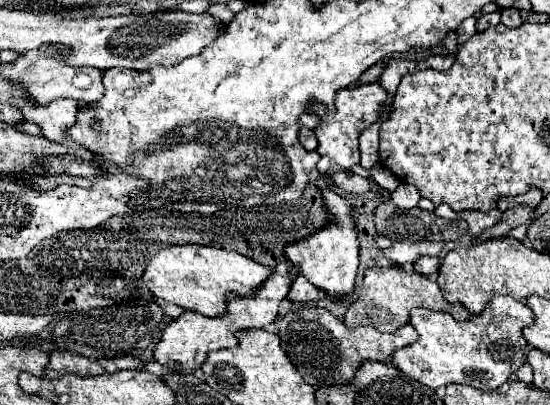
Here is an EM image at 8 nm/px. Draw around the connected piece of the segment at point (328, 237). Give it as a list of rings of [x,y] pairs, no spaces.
[[[325,187],[321,189],[323,195],[323,203],[329,215],[329,223],[323,225],[321,229],[317,229],[315,233],[289,243],[285,247],[285,253],[289,257],[289,261],[301,269],[301,273],[305,273],[305,277],[319,289],[327,291],[329,297],[341,297],[347,293],[353,293],[353,285],[355,285],[355,275],[357,275],[357,267],[359,267],[359,231],[355,225],[355,217],[353,217],[353,205],[337,195],[333,189]]]

